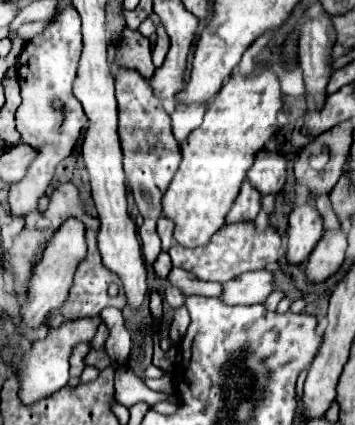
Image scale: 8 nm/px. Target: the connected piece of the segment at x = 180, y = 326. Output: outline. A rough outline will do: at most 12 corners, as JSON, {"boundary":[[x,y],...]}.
{"boundary":[[186,306],[178,308],[169,328],[169,339],[178,343],[191,322]]}

